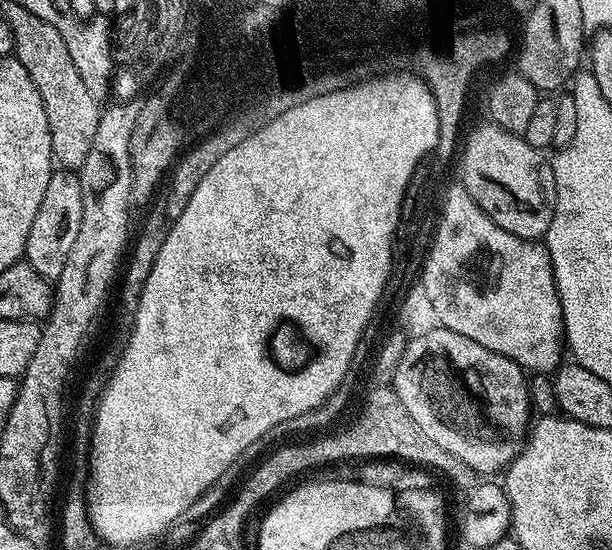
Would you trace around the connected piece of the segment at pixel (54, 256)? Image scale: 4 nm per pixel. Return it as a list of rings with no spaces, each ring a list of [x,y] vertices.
[[[66,169],[55,170],[46,185],[45,196],[42,197],[34,225],[31,226],[30,236],[27,237],[24,254],[25,262],[43,279],[59,279],[66,259],[74,247],[74,240],[78,237],[81,219],[82,193],[79,176]]]

